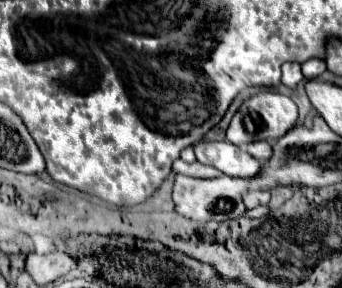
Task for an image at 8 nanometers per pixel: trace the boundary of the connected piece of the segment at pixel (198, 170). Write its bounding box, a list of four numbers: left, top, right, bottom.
[174,159,222,179]

